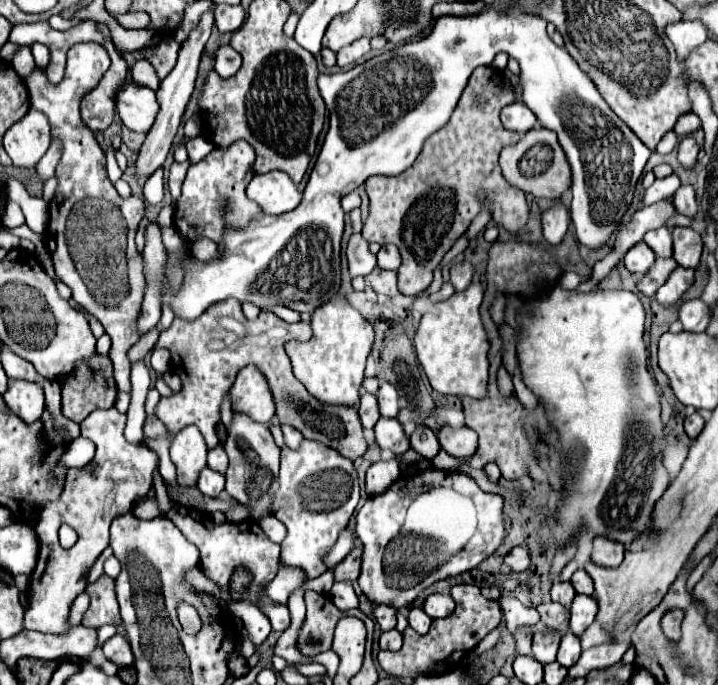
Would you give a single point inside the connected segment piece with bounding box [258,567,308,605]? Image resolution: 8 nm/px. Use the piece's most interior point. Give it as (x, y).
(278, 591)

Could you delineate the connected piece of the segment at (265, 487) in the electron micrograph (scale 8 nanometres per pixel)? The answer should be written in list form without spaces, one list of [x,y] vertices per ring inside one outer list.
[[[234,415],[232,425],[228,427],[228,439],[224,449],[230,457],[230,465],[226,471],[226,493],[234,497],[238,503],[252,507],[252,517],[256,521],[270,515],[270,507],[274,495],[278,491],[278,465],[280,465],[280,449],[274,443],[274,437],[266,425],[254,423],[246,415]]]

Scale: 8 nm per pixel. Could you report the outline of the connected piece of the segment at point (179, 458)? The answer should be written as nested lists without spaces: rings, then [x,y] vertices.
[[[190,425],[176,435],[172,435],[170,443],[170,457],[178,471],[178,481],[184,487],[194,487],[198,479],[198,471],[206,465],[206,443],[198,427]]]

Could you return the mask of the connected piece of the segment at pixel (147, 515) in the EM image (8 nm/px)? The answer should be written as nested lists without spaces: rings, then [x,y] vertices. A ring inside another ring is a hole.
[[[146,497],[144,501],[140,501],[134,509],[132,509],[132,513],[136,515],[136,517],[140,517],[140,519],[156,519],[156,517],[166,517],[166,513],[162,513],[160,511],[160,507],[158,507],[158,501],[156,501],[156,497]]]

